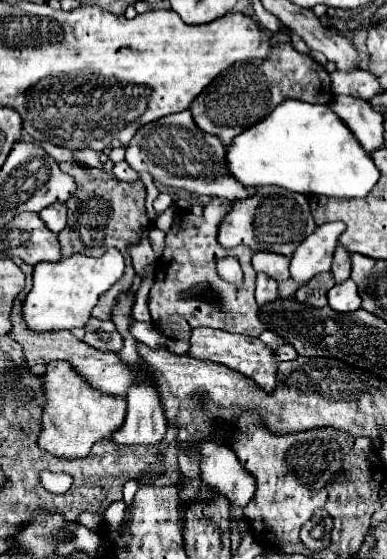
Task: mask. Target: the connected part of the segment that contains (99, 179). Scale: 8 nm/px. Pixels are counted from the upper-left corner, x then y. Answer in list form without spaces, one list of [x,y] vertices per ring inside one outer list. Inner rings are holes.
[[[59,163],[59,167],[69,173],[75,183],[77,183],[77,191],[75,195],[65,203],[69,209],[69,217],[67,217],[67,227],[59,233],[59,243],[61,243],[61,253],[63,257],[69,257],[71,253],[85,253],[91,257],[101,257],[101,253],[105,253],[109,247],[115,247],[117,251],[121,251],[125,255],[125,273],[123,277],[109,289],[105,291],[105,295],[101,295],[101,299],[97,301],[97,305],[93,307],[91,315],[99,317],[99,319],[109,319],[111,317],[111,305],[115,301],[115,297],[129,289],[133,279],[135,279],[135,271],[127,253],[127,245],[137,243],[139,239],[139,231],[143,225],[149,225],[147,213],[145,213],[145,185],[141,181],[119,181],[111,171],[105,169],[93,169],[93,167],[83,167],[79,163]]]

